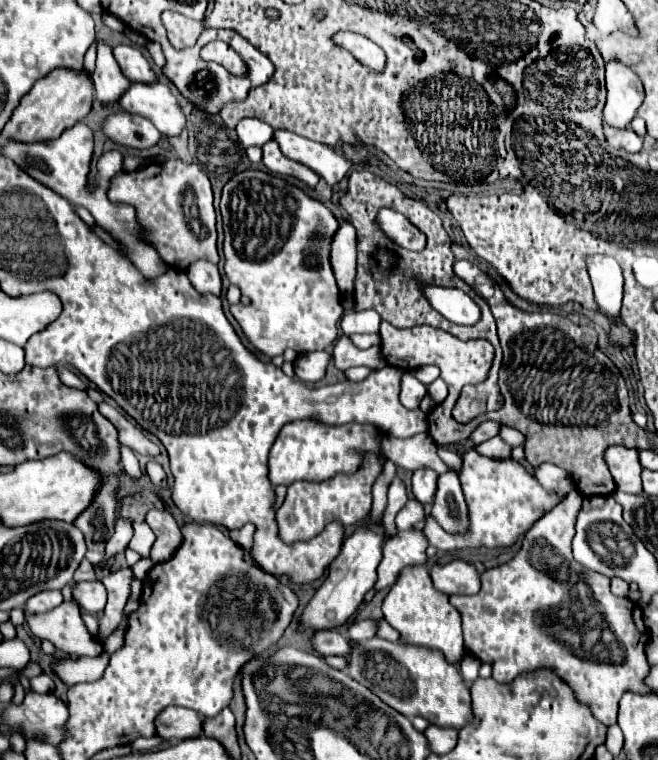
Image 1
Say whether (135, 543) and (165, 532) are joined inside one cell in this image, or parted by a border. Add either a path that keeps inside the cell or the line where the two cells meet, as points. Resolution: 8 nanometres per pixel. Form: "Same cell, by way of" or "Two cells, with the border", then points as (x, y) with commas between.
Two cells, with the border (145, 522), (155, 534), (155, 542), (150, 550), (149, 557)

